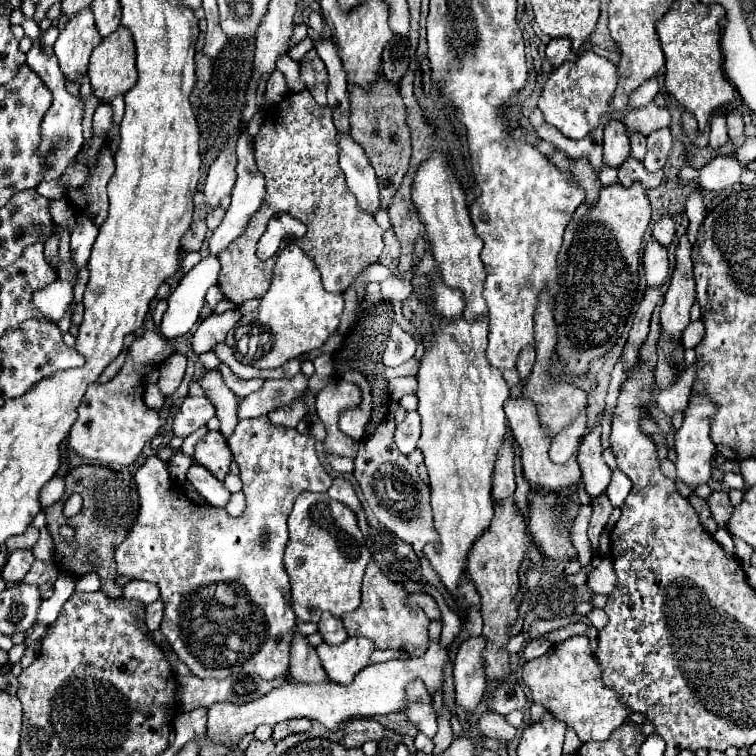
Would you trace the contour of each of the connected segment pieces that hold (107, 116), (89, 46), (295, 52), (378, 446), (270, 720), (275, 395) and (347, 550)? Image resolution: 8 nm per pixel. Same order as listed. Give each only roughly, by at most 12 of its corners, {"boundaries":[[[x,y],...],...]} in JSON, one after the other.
{"boundaries":[[[100,102],[92,126],[100,138],[108,136],[112,126],[112,106]],[[90,8],[66,22],[54,52],[68,82],[88,72],[100,44]],[[304,38],[290,50],[298,62],[314,46],[312,38]],[[394,420],[360,442],[354,478],[380,524],[414,546],[438,540],[430,490],[398,452]],[[450,648],[366,666],[352,684],[286,682],[250,702],[208,708],[208,738],[234,746],[258,724],[406,708],[420,678],[442,690]],[[308,378],[266,380],[238,402],[238,418],[258,418],[298,398]],[[302,492],[284,566],[302,622],[360,606],[370,562],[354,512]]]}

